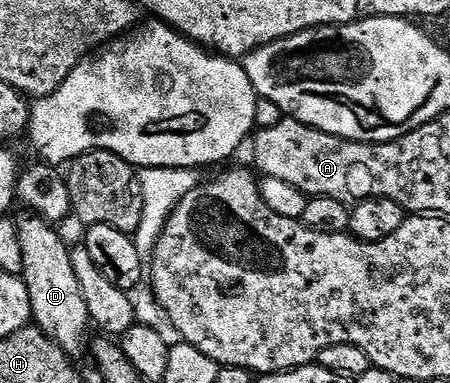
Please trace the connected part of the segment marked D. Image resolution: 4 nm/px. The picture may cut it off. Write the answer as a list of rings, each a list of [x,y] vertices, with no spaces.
[[[37,215],[17,218],[20,252],[24,254],[24,267],[20,274],[30,296],[33,324],[50,336],[65,353],[77,355],[86,341],[86,325],[91,324],[88,307],[82,298],[76,271],[72,271],[71,246],[60,239],[57,228]]]

